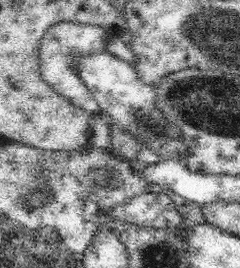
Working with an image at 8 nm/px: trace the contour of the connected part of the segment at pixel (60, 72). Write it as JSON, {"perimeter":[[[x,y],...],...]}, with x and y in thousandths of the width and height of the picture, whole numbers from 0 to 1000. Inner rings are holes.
{"perimeter":[[[258,82],[258,90],[213,97],[167,157],[167,209],[158,213],[167,280],[233,351],[246,351],[283,388],[367,418],[375,437],[408,433],[425,410],[375,332],[333,295],[325,239],[333,239],[333,216],[350,216],[350,209],[454,198],[442,142],[467,119],[471,112],[450,101]]]}

